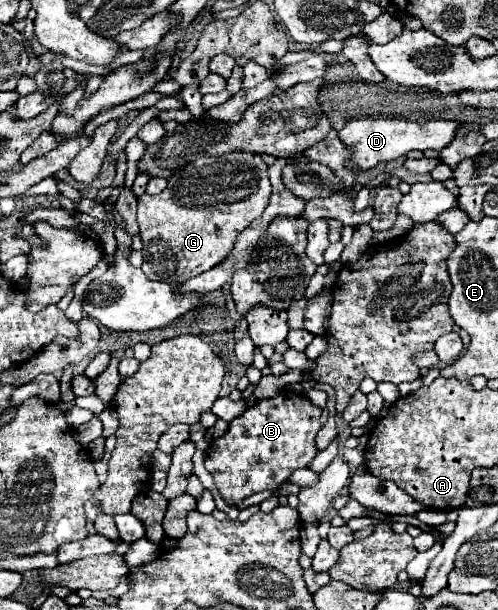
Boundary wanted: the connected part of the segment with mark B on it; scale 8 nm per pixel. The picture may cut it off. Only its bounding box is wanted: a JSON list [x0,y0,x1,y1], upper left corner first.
[204,390,320,506]

